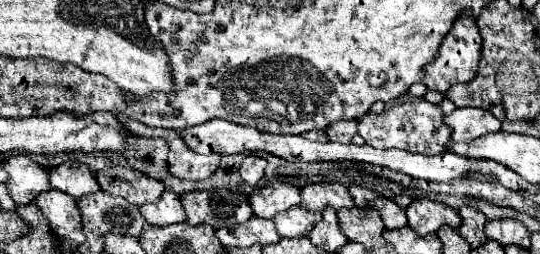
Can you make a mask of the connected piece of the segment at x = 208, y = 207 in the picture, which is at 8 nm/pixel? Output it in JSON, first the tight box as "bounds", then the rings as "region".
{"bounds":[181,190,253,228],"region":[[[195,190],[181,196],[191,226],[209,224],[213,228],[227,228],[243,224],[253,216],[247,196],[231,190]]]}

